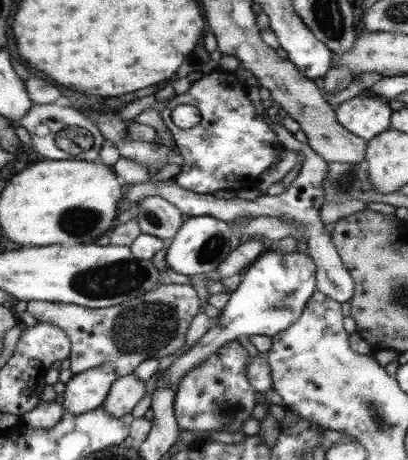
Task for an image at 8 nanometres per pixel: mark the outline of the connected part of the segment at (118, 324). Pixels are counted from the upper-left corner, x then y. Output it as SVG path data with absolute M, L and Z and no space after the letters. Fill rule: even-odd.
M158 284L151 293L107 308L86 308L74 304L42 301L29 301L26 308L26 312L36 321L52 324L66 334L69 340L69 357L67 359L72 375L103 364L111 364L116 378L132 373L136 366L145 360L151 358L160 360L165 356L170 357L174 352L180 350L184 346L188 326L199 310L201 309L196 292L190 285L182 284Z

